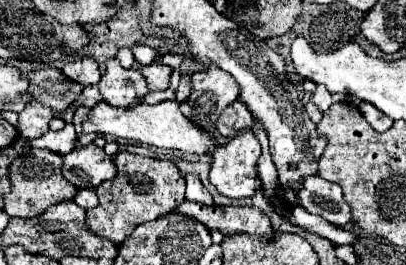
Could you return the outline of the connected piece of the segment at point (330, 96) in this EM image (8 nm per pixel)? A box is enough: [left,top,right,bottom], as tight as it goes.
[312,85,348,111]

